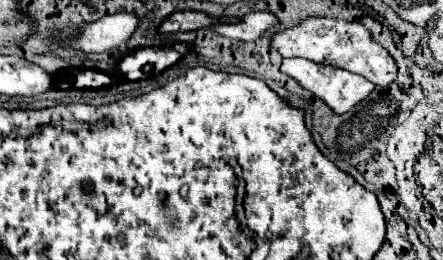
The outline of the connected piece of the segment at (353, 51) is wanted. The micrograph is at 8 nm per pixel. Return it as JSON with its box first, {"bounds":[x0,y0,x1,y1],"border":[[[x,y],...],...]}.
{"bounds":[270,16,398,88],"border":[[[326,16],[306,18],[294,28],[274,32],[270,38],[270,44],[282,58],[296,56],[296,58],[318,62],[318,64],[330,64],[334,68],[356,72],[382,88],[386,88],[390,82],[396,80],[398,68],[394,64],[394,58],[378,42],[372,40],[370,32],[360,22],[346,22],[346,20],[326,18]]]}

